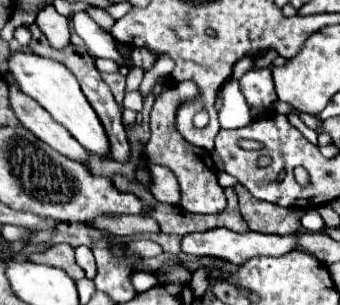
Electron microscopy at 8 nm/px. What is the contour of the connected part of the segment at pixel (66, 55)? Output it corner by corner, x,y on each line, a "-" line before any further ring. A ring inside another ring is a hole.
30,24
30,26
28,26
28,30
32,32
30,50
32,50
34,54
44,56
44,58
52,58
52,60
56,60
56,62
64,64
64,66
66,66
68,70
72,70
72,74
78,78
80,88
82,88
84,96
88,98
88,102
92,104
92,108
96,110
98,118
102,120
102,124
104,124
104,128
106,128
106,134
108,134
108,138
110,138
112,158
114,158
116,162
126,164
126,162
130,160
130,144
128,144
128,138
126,138
126,130
124,130
124,126
122,126
122,108
116,104
116,100
114,100
114,96
112,96
110,88
108,88
108,86
106,86
106,82
100,78
100,72
98,72
98,70
96,70
96,66
94,66
94,58
92,58
86,50
76,48
76,46
68,46
68,48
64,48
64,50
56,50
56,48
52,48
52,46
48,44
48,40
42,36
42,32
38,30
38,26
36,26
36,24

